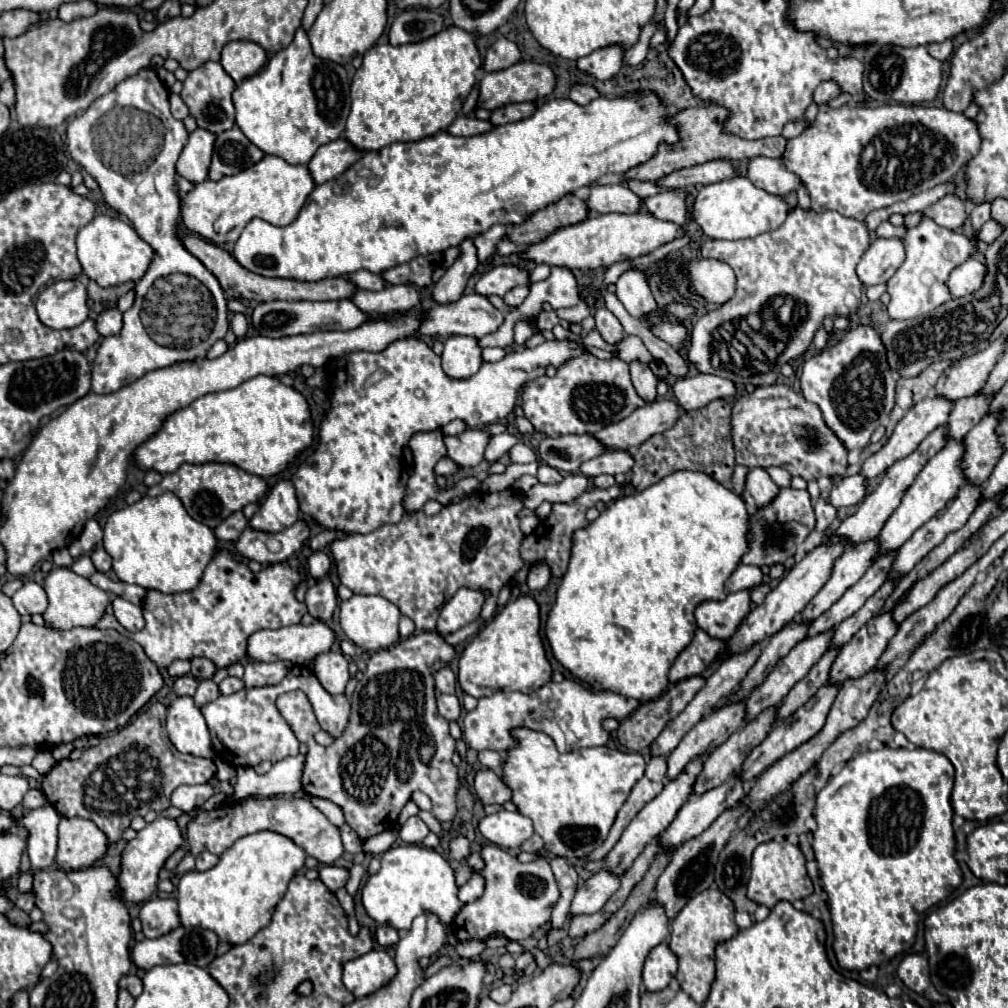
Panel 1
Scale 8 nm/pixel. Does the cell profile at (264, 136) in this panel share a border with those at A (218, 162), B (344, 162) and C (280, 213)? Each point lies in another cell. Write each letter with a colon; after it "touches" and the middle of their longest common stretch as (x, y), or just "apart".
A: touches (248, 139)
B: touches (323, 145)
C: touches (284, 159)

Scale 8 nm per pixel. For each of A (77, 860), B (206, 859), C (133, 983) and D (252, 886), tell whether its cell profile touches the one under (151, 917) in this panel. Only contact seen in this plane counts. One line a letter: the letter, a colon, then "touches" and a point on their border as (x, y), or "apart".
A: apart
B: apart
C: apart
D: touches (177, 909)

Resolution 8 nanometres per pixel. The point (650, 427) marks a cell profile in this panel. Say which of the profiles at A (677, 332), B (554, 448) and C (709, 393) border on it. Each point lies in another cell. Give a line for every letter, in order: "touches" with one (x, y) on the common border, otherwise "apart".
A: apart
B: touches (599, 442)
C: touches (676, 403)

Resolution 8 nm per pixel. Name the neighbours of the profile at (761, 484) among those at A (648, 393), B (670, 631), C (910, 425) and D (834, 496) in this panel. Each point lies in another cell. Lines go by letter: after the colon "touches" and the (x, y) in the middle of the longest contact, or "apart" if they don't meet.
A: apart
B: touches (745, 503)
C: apart
D: apart

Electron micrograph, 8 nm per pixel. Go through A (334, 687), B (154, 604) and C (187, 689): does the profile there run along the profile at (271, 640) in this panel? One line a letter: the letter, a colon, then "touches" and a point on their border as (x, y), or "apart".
A: touches (321, 653)
B: touches (265, 628)
C: apart

